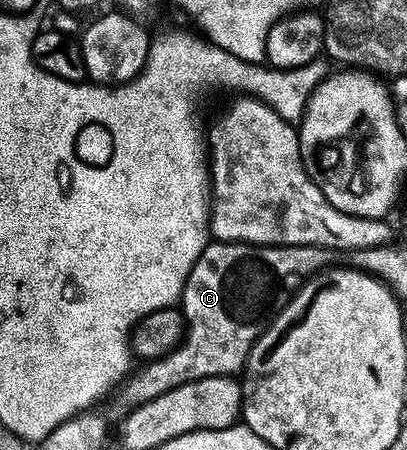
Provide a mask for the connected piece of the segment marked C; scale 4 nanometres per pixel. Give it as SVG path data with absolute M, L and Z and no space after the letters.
M213 240L191 265L190 275L183 281L184 339L173 353L149 360L145 369L131 376L133 402L149 401L194 379L239 374L247 366L250 351L267 329L269 320L288 306L288 300L305 279L311 279L329 268L335 262L332 261L335 257L338 257L337 250L326 249L322 245L250 245L247 241Z

